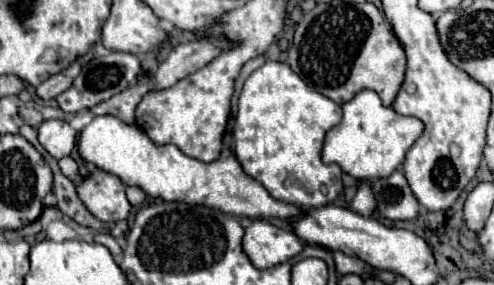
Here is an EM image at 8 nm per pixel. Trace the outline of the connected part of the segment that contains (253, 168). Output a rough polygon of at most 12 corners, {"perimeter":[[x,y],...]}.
{"perimeter":[[284,62],[242,86],[242,170],[272,198],[324,206],[344,190],[320,158],[342,108]]}

